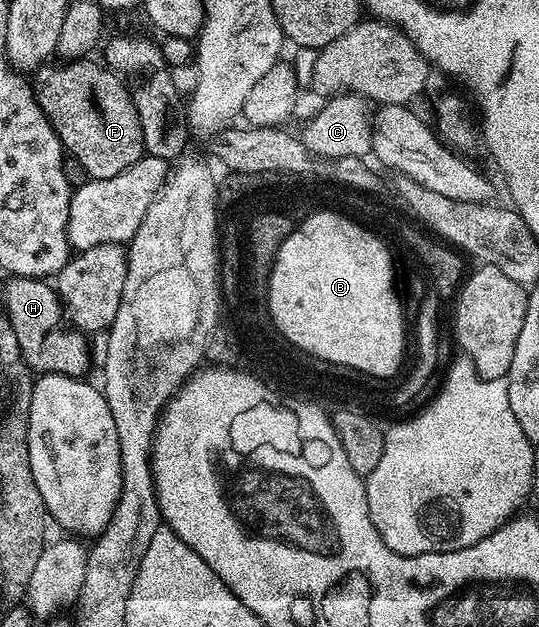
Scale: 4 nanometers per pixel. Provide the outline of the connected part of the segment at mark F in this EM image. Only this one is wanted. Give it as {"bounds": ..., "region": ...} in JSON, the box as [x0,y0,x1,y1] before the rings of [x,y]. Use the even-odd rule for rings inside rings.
{"bounds":[35,59,145,181],"region":[[[81,59],[60,63],[57,69],[41,67],[35,70],[36,101],[52,125],[60,125],[60,144],[69,158],[82,163],[93,181],[114,179],[126,167],[145,156],[143,129],[133,94],[112,69],[99,60]]]}

